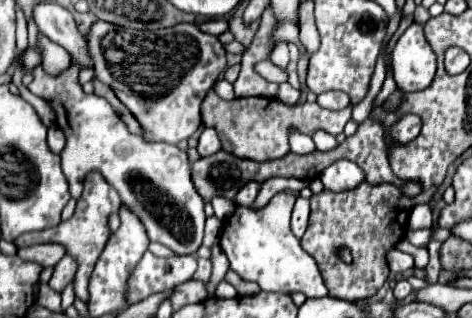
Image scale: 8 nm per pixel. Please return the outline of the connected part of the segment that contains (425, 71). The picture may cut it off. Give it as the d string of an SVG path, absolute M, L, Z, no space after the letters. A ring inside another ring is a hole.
M413 22L393 50L395 80L433 80L435 54L423 36L423 26Z

